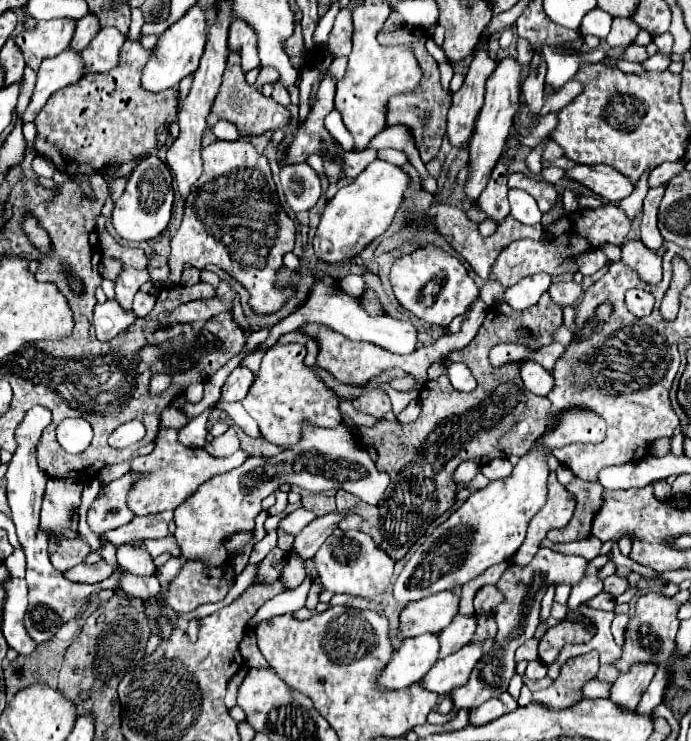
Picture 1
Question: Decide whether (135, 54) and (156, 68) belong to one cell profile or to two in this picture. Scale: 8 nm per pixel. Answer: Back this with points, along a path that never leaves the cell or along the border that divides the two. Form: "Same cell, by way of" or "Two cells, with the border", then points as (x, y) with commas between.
Two cells, with the border (152, 50), (152, 55), (142, 70), (141, 87), (154, 94), (176, 88)

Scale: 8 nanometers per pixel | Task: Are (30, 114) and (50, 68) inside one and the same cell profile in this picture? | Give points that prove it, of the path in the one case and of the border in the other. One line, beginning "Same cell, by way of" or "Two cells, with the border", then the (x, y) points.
Same cell, by way of (50, 86)

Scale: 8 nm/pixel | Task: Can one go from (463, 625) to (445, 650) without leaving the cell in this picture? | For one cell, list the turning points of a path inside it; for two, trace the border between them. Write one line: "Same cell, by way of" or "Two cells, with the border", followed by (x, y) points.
Same cell, by way of (453, 637)

